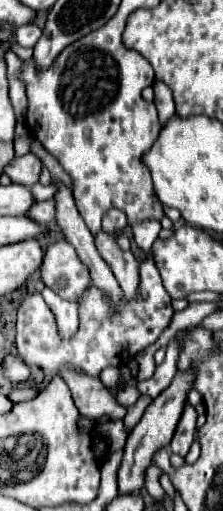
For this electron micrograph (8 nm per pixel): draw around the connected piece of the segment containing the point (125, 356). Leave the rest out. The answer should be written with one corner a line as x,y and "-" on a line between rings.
152,260
140,264
140,290
138,298
130,304
126,302
120,314
112,316
108,312
108,300
100,290
90,286
86,294
80,298
80,328
74,338
62,340
54,322
52,312
40,294
28,296
18,308
16,322
16,346
26,364
38,366
44,372
56,372
58,366
70,362
82,368
90,376
98,376
106,366
124,366
128,364
140,350
154,344
162,330
168,326
174,310
170,306
170,296
162,284
158,268

